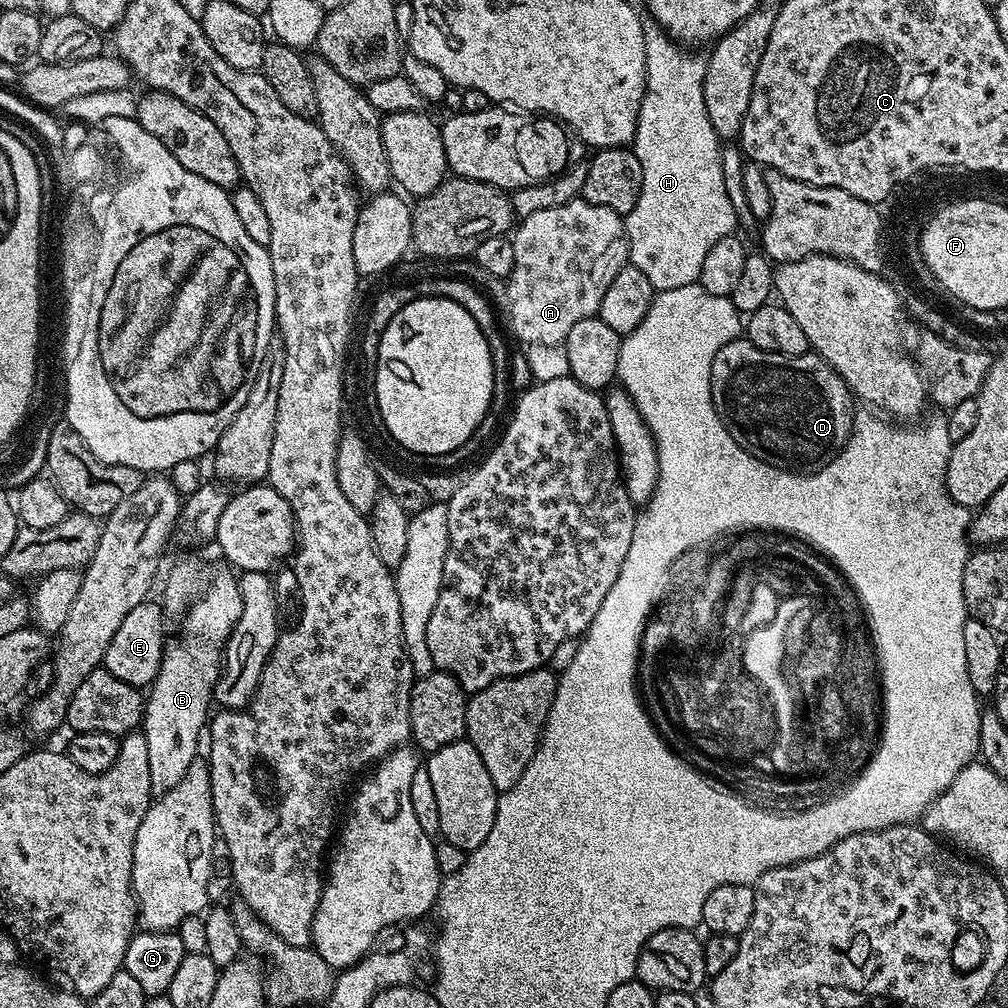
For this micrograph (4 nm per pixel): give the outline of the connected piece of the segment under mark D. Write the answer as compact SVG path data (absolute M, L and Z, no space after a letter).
M746 338L731 340L718 350L718 354L714 354L714 362L710 366L710 386L714 406L734 442L738 442L742 450L754 454L754 458L775 468L805 474L816 472L826 467L844 449L844 443L852 432L854 397L844 379L811 350L800 356L770 354L766 350L758 350L758 346Z

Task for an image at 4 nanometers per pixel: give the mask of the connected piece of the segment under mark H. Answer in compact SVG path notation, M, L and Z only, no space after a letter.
M659 24L644 25L646 40L646 90L636 123L634 151L642 166L644 181L636 205L624 216L624 233L628 236L628 258L635 268L650 278L653 289L665 292L699 281L702 261L718 238L737 231L738 225L722 170L722 141L706 114L702 94L707 59L687 52Z

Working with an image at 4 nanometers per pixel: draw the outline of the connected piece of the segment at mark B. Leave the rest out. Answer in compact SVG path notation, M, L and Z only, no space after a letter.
M231 571L220 572L207 581L203 597L182 617L184 633L164 646L162 666L147 689L142 731L150 754L150 786L153 797L174 790L186 770L198 758L202 737L210 720L208 707L213 707L216 683L224 666L228 639L242 618L240 581Z

